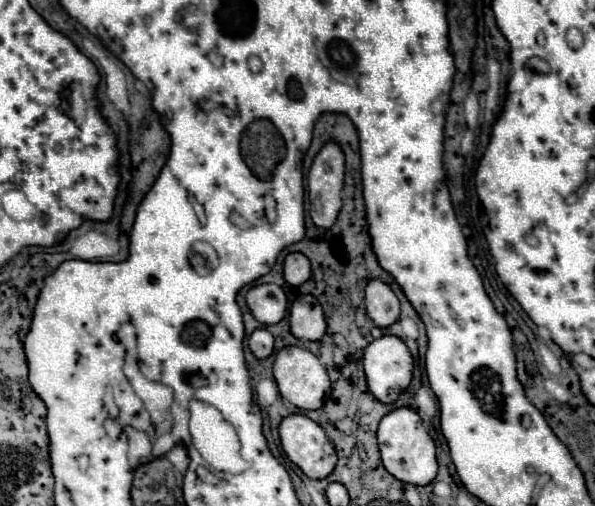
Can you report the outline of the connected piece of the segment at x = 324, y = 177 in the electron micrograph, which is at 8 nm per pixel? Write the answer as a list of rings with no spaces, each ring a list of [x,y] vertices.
[[[327,143],[315,157],[309,183],[309,215],[321,229],[331,229],[341,211],[345,157],[335,143]]]

